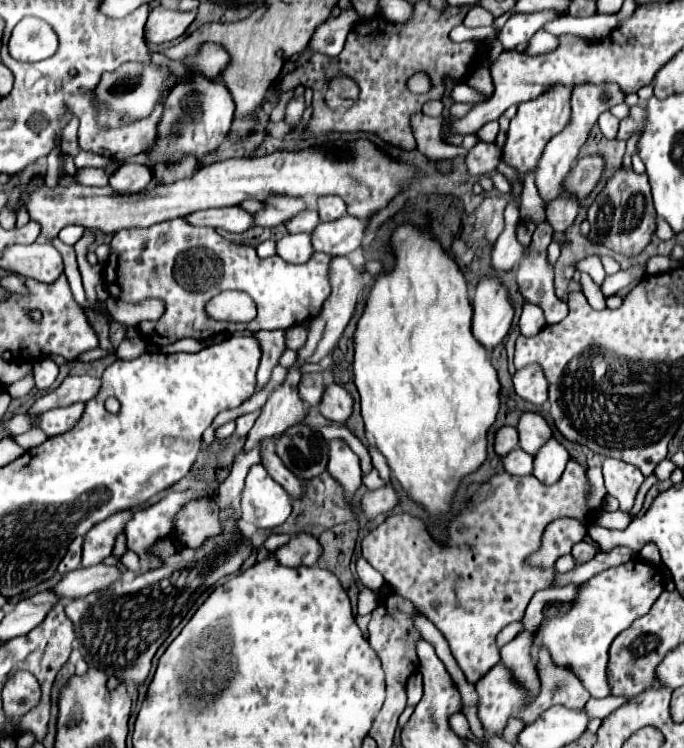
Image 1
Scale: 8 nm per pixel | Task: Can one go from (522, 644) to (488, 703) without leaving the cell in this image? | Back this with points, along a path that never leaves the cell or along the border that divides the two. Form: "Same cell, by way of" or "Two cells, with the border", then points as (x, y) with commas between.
Two cells, with the border (502, 662), (513, 671), (515, 679), (530, 694), (537, 694), (540, 689), (540, 679), (536, 650)

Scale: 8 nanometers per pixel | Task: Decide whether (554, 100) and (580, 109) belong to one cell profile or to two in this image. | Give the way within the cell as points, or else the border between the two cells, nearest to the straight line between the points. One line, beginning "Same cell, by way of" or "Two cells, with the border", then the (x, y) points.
Two cells, with the border (534, 172), (536, 172), (538, 162), (548, 142), (568, 125), (571, 116), (570, 98), (572, 90)

